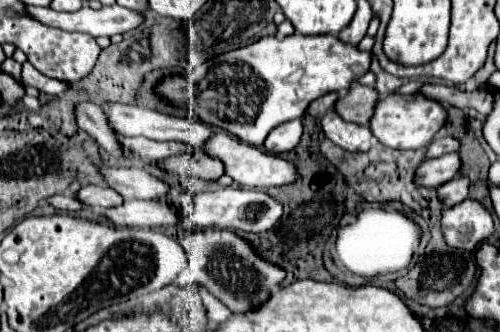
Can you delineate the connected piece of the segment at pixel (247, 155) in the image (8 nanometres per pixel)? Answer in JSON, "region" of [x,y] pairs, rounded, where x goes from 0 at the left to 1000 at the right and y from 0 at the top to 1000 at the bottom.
{"region":[[[436,392],[432,410],[420,416],[412,440],[404,440],[404,452],[428,476],[440,476],[452,494],[452,524],[480,560],[532,572],[532,566],[548,566],[548,560],[588,554],[596,542],[596,506],[580,482],[560,476],[540,458],[524,458],[524,452],[476,422],[472,410],[464,410],[452,392]]]}

